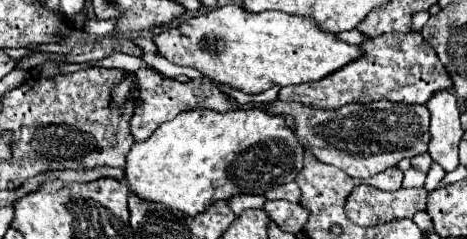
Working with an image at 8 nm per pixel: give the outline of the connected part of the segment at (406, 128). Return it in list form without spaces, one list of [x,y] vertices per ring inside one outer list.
[[[391,101],[349,103],[339,109],[303,107],[303,103],[267,103],[269,113],[289,113],[295,119],[299,141],[323,163],[335,165],[355,179],[367,179],[405,157],[427,153],[429,145],[429,109],[425,105],[405,105]]]

